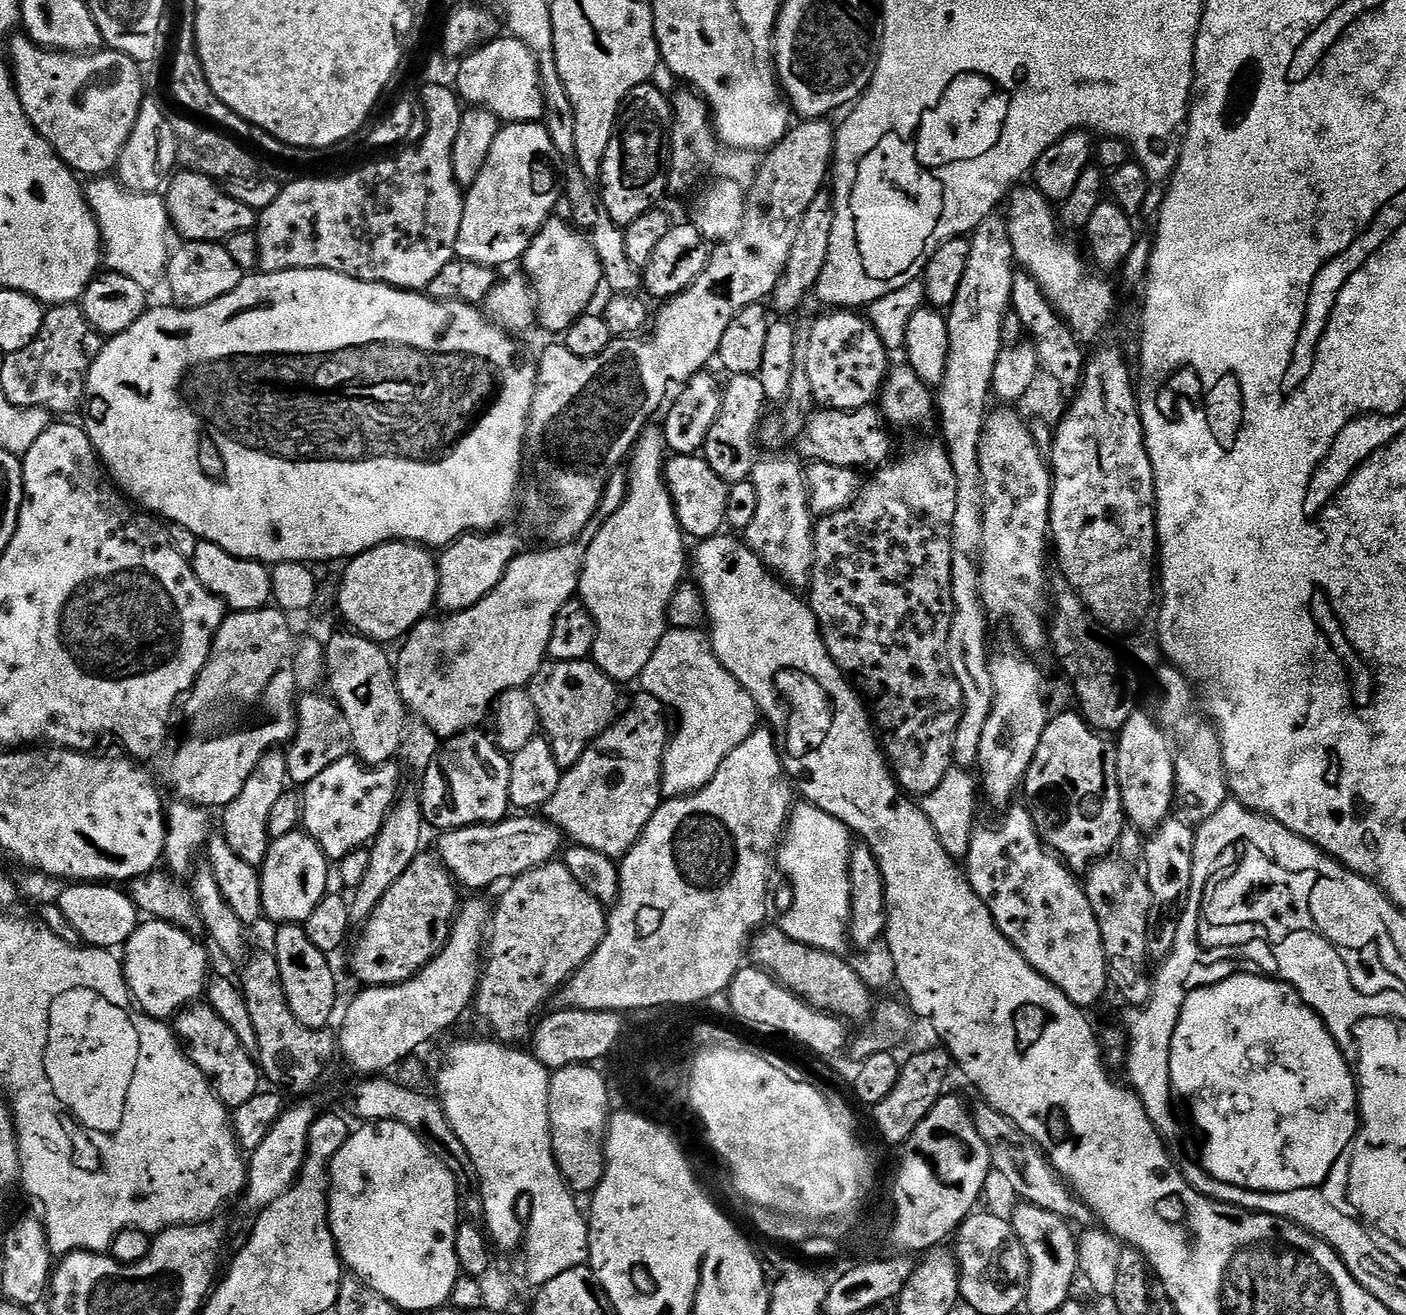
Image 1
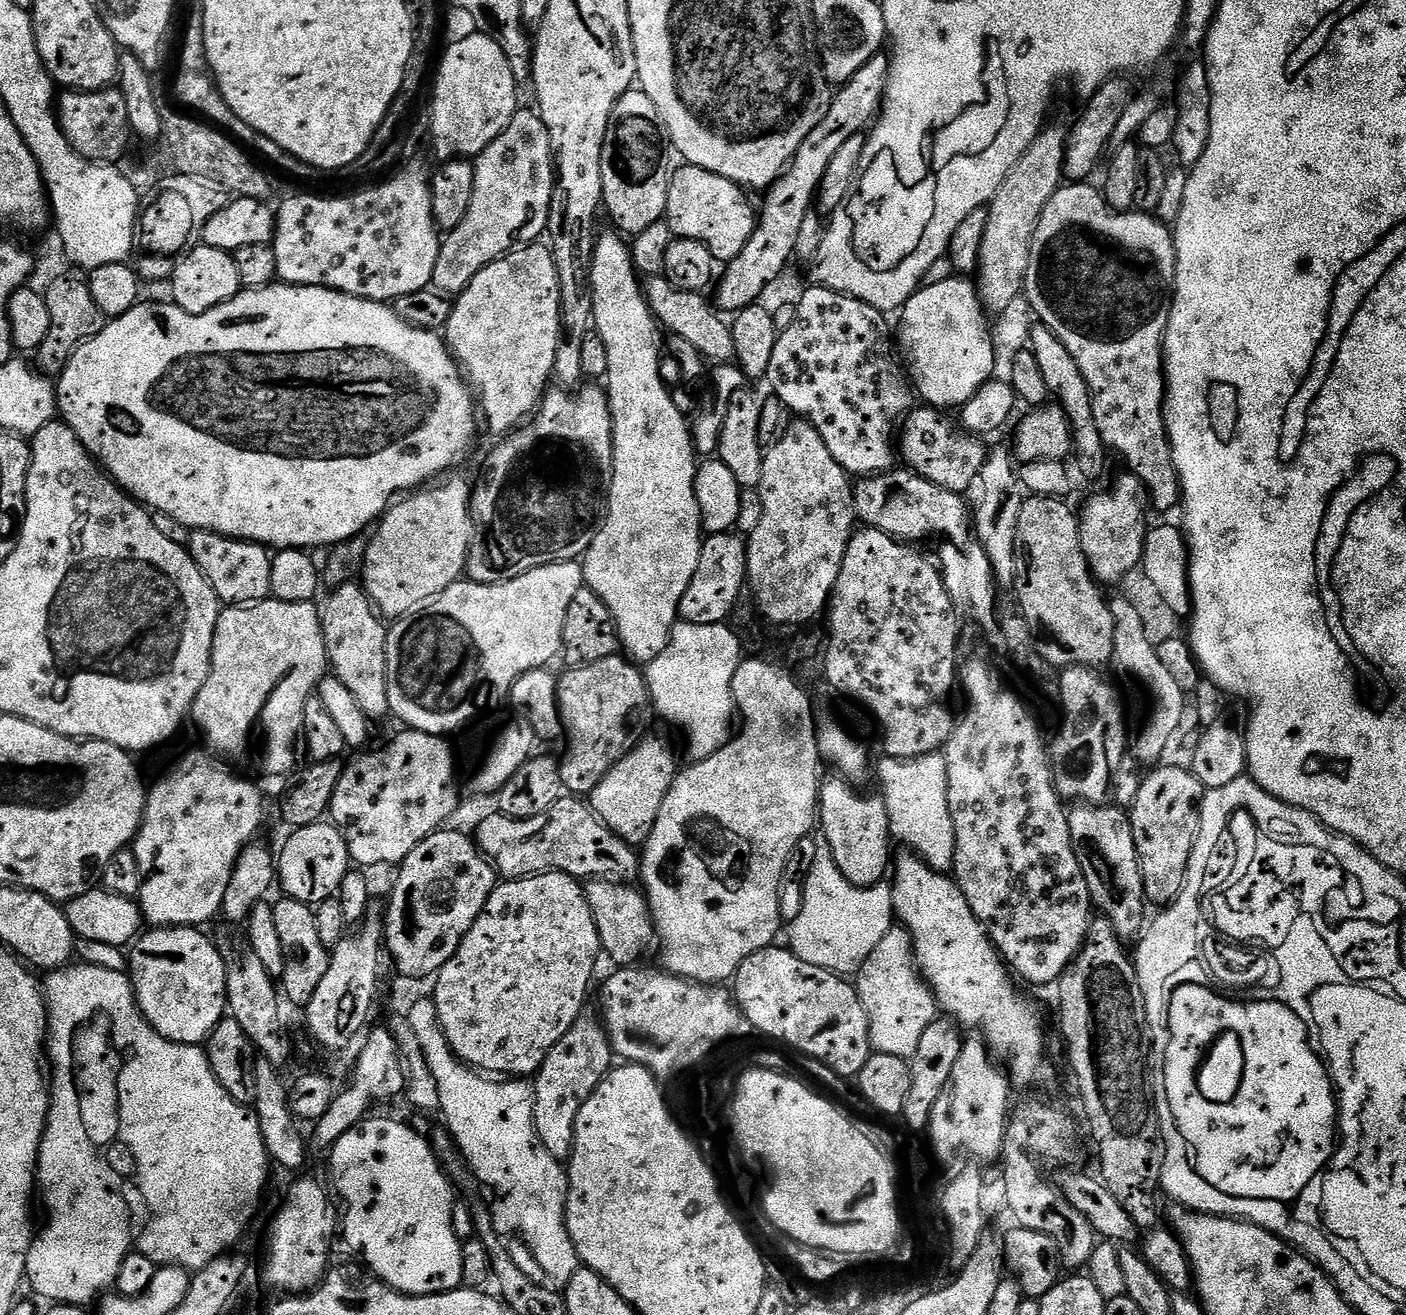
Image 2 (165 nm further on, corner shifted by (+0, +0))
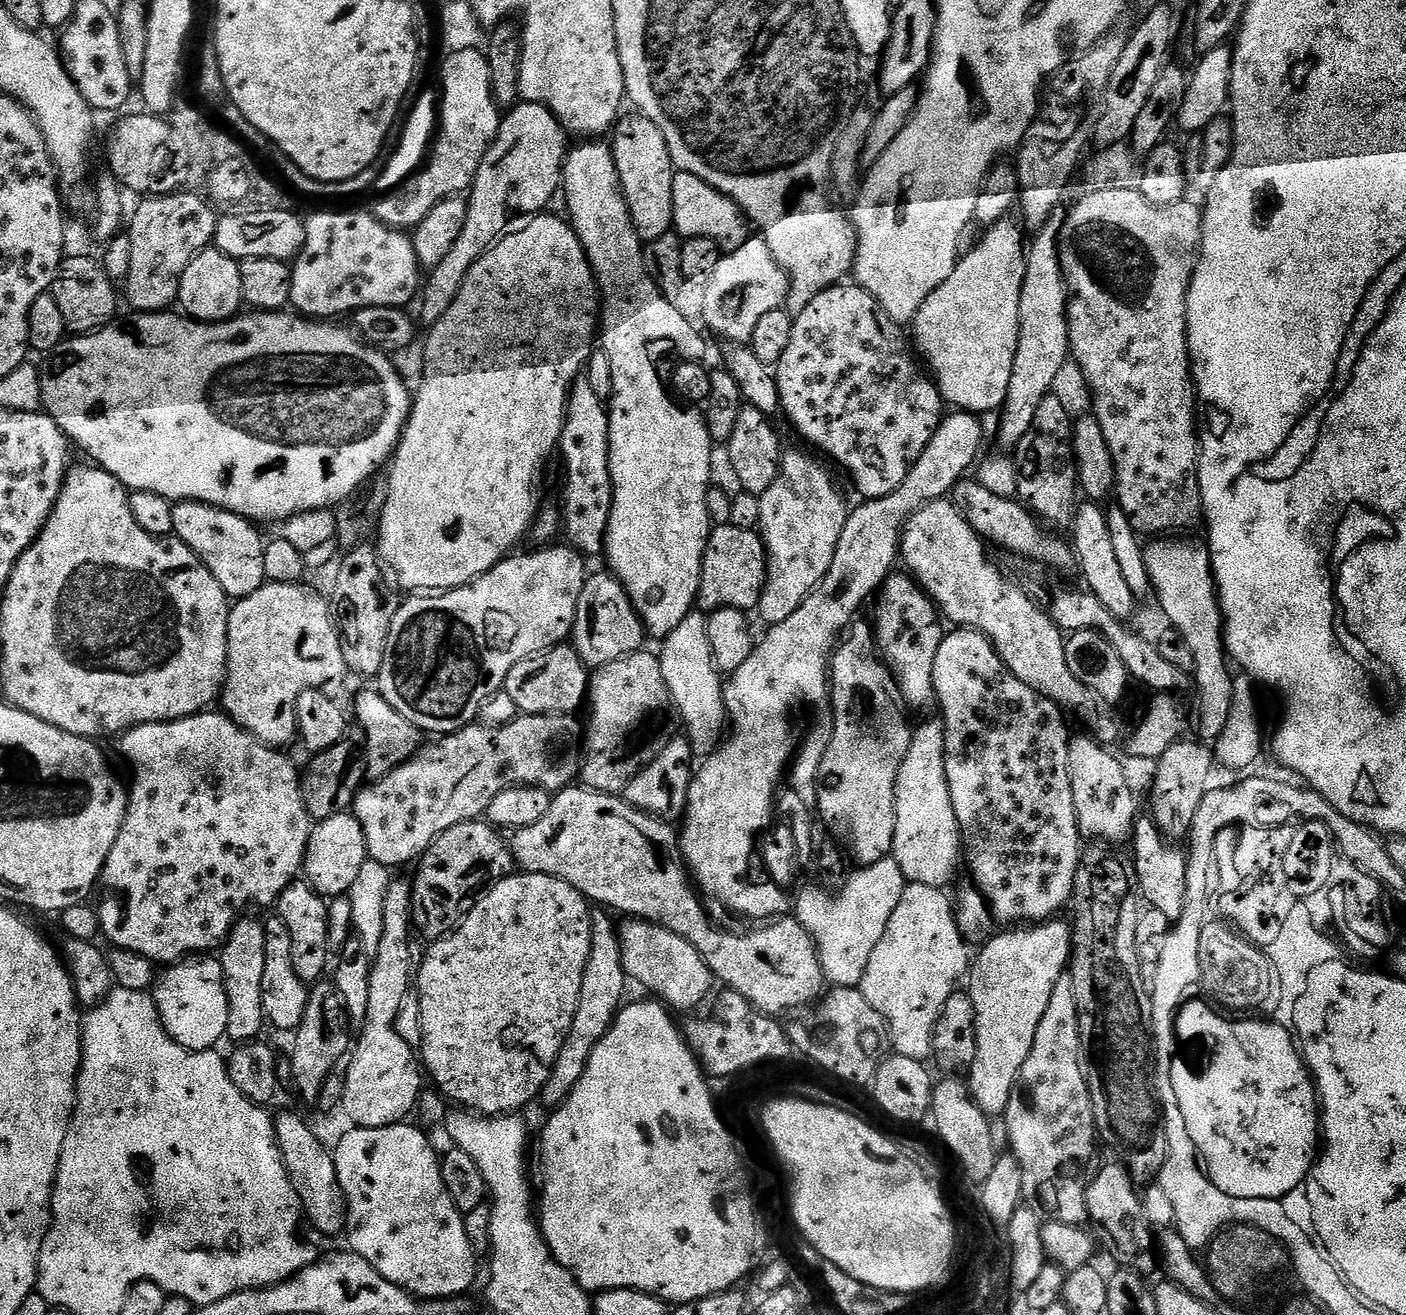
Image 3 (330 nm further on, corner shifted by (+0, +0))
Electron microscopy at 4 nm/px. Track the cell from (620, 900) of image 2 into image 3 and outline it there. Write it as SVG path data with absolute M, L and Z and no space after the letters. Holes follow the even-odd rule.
M628 918L623 921L618 928L620 937L620 949L622 950L622 966L624 973L628 975L629 981L633 985L641 984L645 988L645 993L651 994L653 997L659 998L669 1009L680 1012L692 1012L695 1008L700 1008L713 995L712 987L717 987L718 981L713 976L710 966L704 964L704 959L698 954L698 950L694 946L690 946L690 942L686 942L686 938L678 938L678 934L674 934L674 930L666 930L662 926L652 924L649 920L637 920Z

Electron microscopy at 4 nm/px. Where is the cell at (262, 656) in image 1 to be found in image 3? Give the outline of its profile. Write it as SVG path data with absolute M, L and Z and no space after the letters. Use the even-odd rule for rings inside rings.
M266 582L254 594L237 600L228 613L228 674L222 689L223 711L270 748L283 749L298 736L296 703L306 690L327 689L327 684L346 676L348 667L342 658L340 633L336 630L329 601L303 583L273 584Z

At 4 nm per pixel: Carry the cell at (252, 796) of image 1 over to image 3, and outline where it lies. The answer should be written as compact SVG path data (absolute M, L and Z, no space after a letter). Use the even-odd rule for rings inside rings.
M241 918L230 930L228 939L224 941L218 952L218 959L222 966L222 978L224 979L224 993L230 1010L230 1018L226 1018L226 1036L233 1045L250 1044L261 1039L260 1031L266 1028L264 1019L264 1007L262 1006L262 973L266 970L266 934L267 927L256 920Z

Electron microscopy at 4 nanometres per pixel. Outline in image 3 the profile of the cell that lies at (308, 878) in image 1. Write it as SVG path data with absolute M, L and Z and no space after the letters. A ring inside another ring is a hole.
M342 810L334 818L321 820L313 827L308 839L308 849L304 854L302 876L319 896L335 898L345 895L350 886L354 886L358 870L362 870L367 859L368 847L359 822L355 816Z

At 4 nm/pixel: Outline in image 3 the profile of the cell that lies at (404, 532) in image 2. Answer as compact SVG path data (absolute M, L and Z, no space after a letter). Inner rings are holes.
M536 214L527 221L525 228L509 231L500 237L487 252L483 252L466 274L460 287L460 293L452 299L450 310L442 314L437 324L431 325L428 341L424 344L424 377L420 380L420 389L415 389L412 402L412 414L408 425L400 436L400 444L390 461L392 473L386 478L389 496L382 510L378 537L378 555L385 565L396 575L396 580L404 588L412 590L451 590L484 576L494 565L500 563L513 551L512 548L523 536L529 535L537 519L536 479L540 476L540 467L557 451L562 426L568 409L568 391L575 380L581 379L582 369L587 365L594 351L592 339L598 336L598 313L602 301L598 295L596 278L580 245L576 232L567 219L559 220L549 214Z

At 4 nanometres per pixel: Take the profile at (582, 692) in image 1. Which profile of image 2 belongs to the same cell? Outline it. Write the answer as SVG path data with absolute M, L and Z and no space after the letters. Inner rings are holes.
M617 654L610 658L602 658L602 662L587 664L581 668L568 668L559 673L556 682L556 710L558 720L564 723L568 731L568 749L559 757L560 773L564 783L564 792L577 797L587 797L606 778L606 774L620 761L622 747L620 739L624 736L624 727L632 716L632 711L643 700L647 701L648 682L645 673L627 655Z

